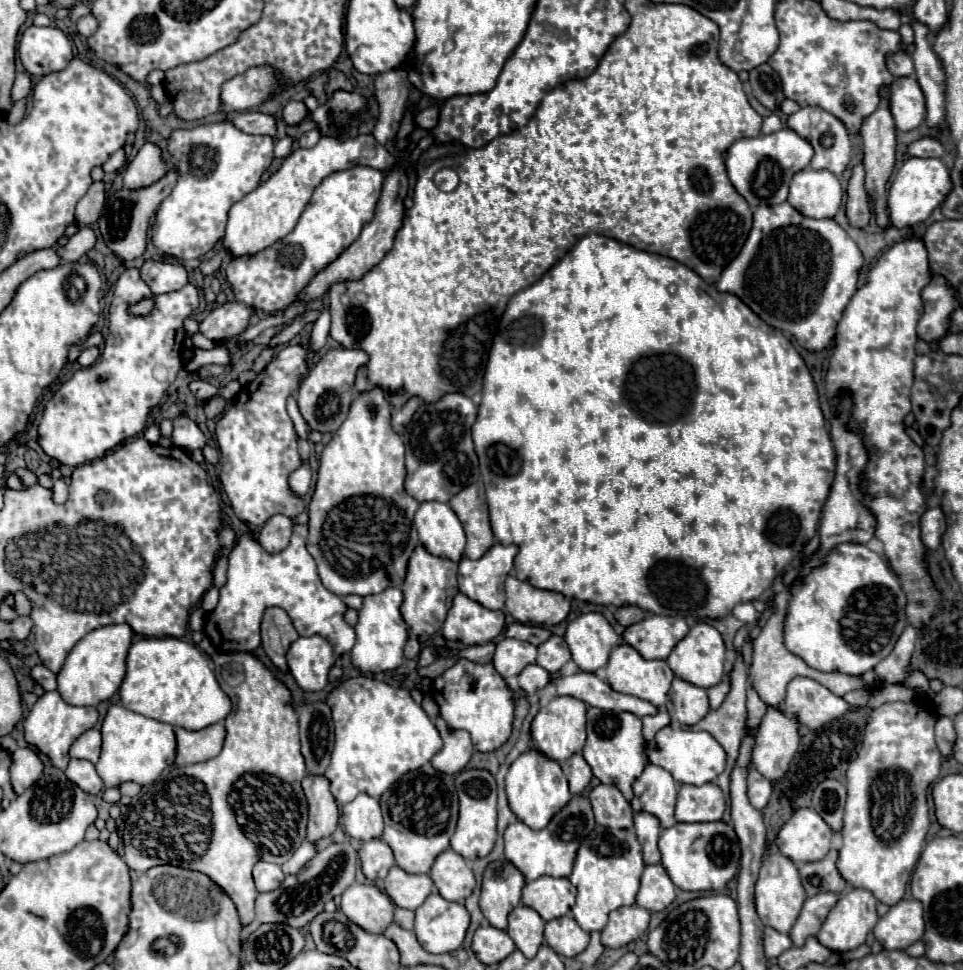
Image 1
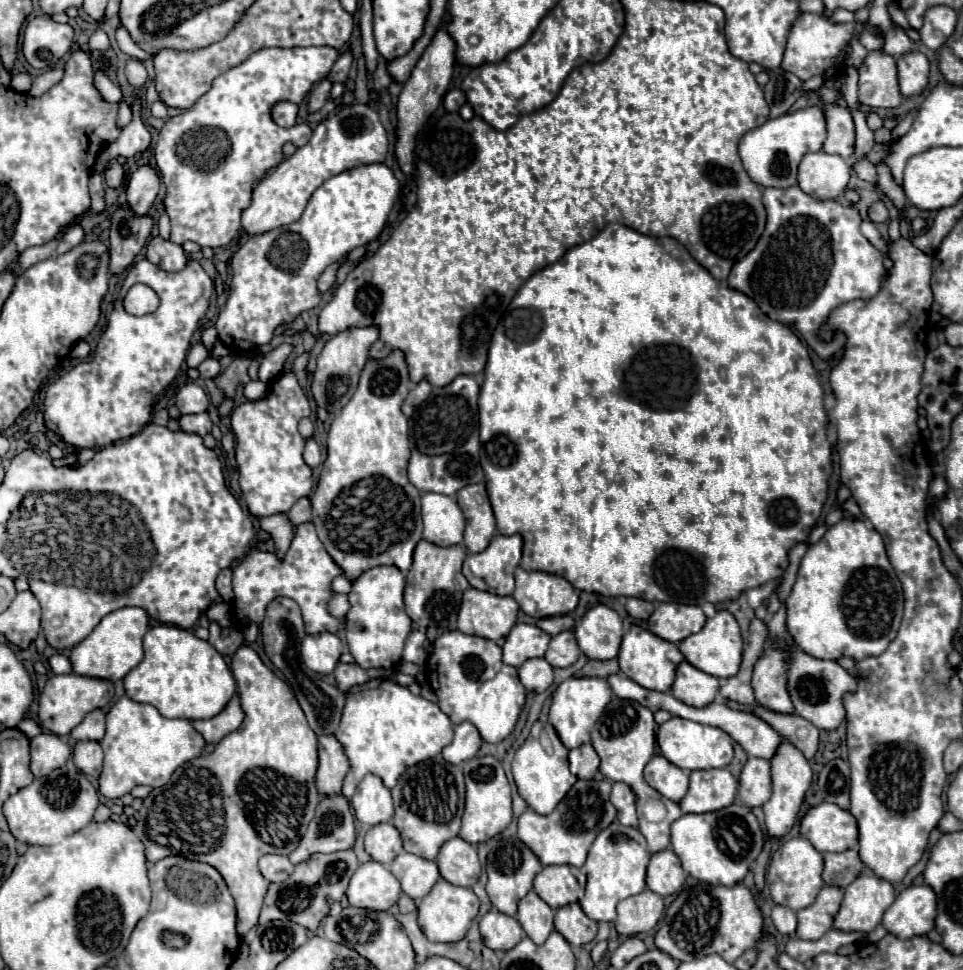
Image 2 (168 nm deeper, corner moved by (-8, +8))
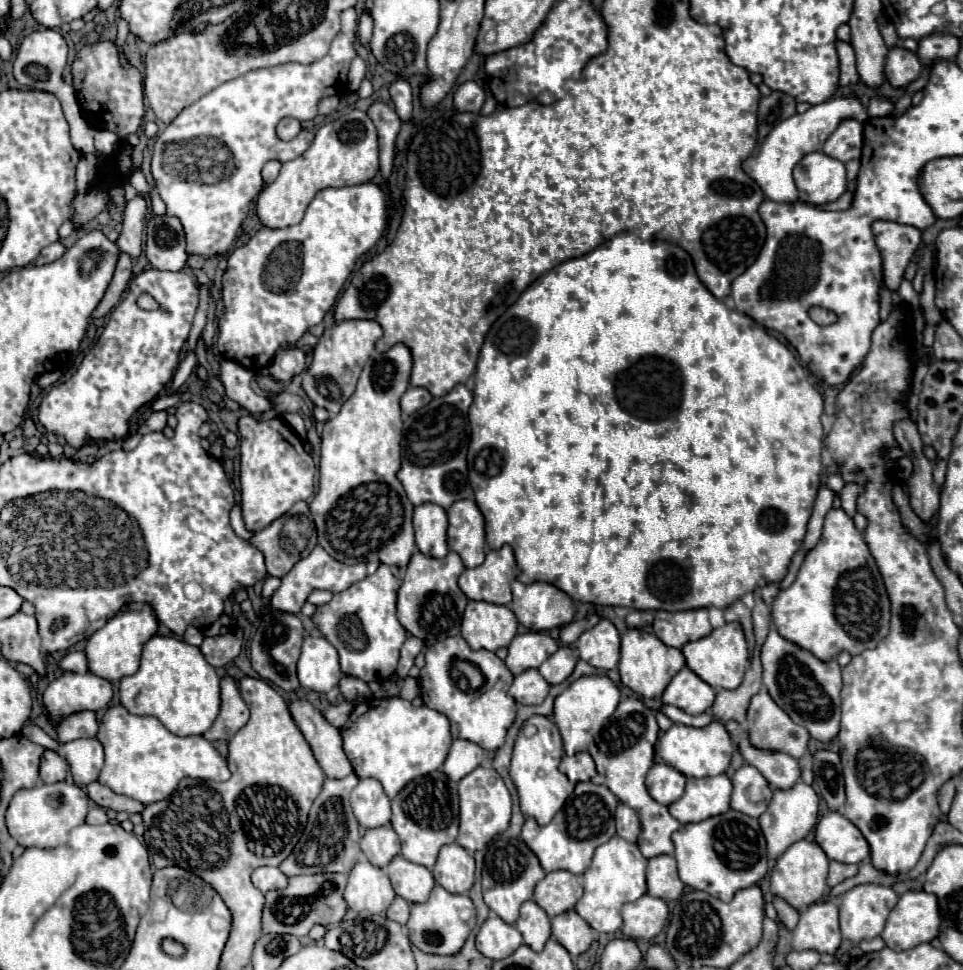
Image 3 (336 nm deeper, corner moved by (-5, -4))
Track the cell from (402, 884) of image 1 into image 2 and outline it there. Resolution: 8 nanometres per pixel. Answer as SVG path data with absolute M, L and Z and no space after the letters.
M408 852L396 856L396 860L390 864L390 872L398 878L402 892L414 900L424 898L440 878L436 862Z

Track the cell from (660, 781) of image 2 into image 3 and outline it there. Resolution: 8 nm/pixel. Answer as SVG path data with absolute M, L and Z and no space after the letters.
M661 762L661 764L653 764L653 768L645 778L645 786L651 798L669 806L681 798L685 790L685 776L679 770L673 770L673 766Z

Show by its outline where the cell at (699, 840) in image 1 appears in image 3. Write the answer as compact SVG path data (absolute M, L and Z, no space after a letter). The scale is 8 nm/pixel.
M727 810L705 822L685 824L673 834L673 842L679 878L687 886L703 890L723 902L729 902L737 890L757 884L767 874L769 862L759 820L737 810Z

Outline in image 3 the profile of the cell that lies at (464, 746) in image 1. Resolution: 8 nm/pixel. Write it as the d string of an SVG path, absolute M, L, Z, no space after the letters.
M453 740L449 756L443 766L443 772L453 780L461 780L465 774L469 774L477 766L481 766L483 756L485 756L485 750L479 748L475 742Z

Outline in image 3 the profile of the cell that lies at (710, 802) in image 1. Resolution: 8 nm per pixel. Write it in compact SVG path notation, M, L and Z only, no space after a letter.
M725 774L713 778L687 778L685 794L669 804L669 812L681 824L701 822L729 810L731 780Z

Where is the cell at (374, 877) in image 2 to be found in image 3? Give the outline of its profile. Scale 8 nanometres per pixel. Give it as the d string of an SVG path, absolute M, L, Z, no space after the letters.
M367 860L353 866L345 888L345 902L351 910L381 914L389 908L393 898L395 892L383 868L377 868Z

